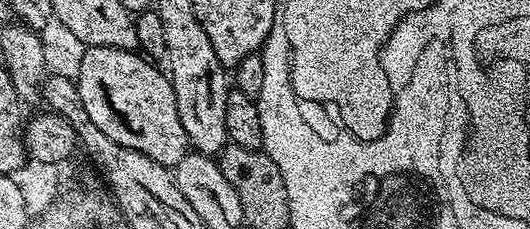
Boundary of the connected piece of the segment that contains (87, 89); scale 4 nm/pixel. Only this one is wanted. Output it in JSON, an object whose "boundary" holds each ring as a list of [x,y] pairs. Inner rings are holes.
{"boundary":[[[87,48],[80,62],[80,74],[76,81],[80,102],[88,110],[88,118],[96,122],[96,127],[104,130],[112,142],[121,148],[131,148],[144,154],[154,164],[163,164],[167,170],[173,169],[186,157],[188,141],[186,131],[180,122],[180,110],[176,110],[176,94],[170,85],[170,77],[165,71],[153,68],[151,61],[137,51],[125,52],[119,48]]]}

